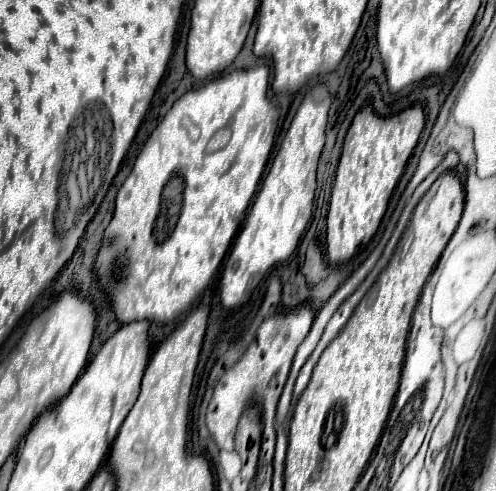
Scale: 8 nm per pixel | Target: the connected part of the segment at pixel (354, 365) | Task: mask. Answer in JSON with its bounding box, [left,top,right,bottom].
[289,172,463,466]

